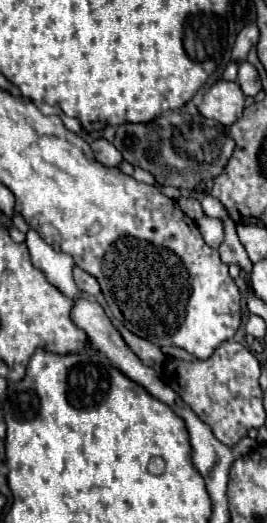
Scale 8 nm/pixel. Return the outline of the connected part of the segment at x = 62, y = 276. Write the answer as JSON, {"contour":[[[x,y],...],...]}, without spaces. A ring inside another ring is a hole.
{"contour":[[[29,230],[27,234],[27,248],[31,252],[31,260],[33,260],[33,266],[43,270],[47,280],[51,284],[55,284],[65,296],[69,296],[71,300],[75,300],[81,292],[79,288],[73,284],[73,276],[71,276],[71,270],[75,266],[73,258],[65,252],[57,252],[53,250],[49,244],[45,244],[41,240],[41,236],[35,232],[35,230]]]}

